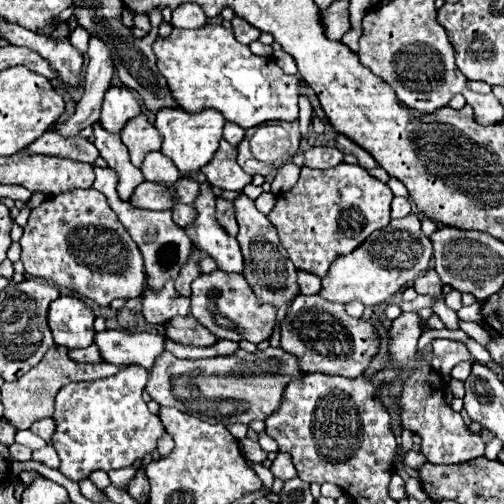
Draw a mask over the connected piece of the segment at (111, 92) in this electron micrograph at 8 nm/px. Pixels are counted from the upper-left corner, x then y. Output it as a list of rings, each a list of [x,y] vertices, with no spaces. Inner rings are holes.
[[[113,86],[107,90],[105,98],[103,98],[103,108],[101,108],[101,116],[99,116],[99,124],[113,134],[119,134],[127,120],[139,116],[141,106],[135,100],[133,92],[127,90],[125,86]]]

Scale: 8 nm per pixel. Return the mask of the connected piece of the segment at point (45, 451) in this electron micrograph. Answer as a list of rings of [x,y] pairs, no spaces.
[[[47,444],[41,450],[35,450],[33,452],[33,460],[41,462],[41,464],[45,464],[49,468],[59,468],[59,456],[57,456],[57,452],[55,452],[55,448],[51,444]]]

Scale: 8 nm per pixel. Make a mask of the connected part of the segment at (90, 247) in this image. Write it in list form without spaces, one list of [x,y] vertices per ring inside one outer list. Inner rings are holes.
[[[79,188],[73,192],[63,192],[59,196],[47,196],[37,208],[31,210],[27,226],[23,228],[21,248],[23,248],[21,262],[29,276],[53,282],[55,286],[61,288],[69,288],[79,296],[97,302],[99,306],[109,306],[109,302],[115,298],[125,300],[137,298],[143,292],[145,284],[143,256],[133,238],[129,236],[129,232],[125,230],[125,226],[109,208],[105,196],[93,188],[87,190]]]

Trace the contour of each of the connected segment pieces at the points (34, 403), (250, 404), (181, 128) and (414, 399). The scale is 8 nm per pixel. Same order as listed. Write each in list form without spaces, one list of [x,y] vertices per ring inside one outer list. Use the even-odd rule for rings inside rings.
[[[51,346],[47,350],[47,354],[43,356],[43,360],[31,368],[25,376],[21,376],[15,382],[5,382],[1,388],[1,404],[3,404],[3,418],[19,432],[19,430],[27,430],[33,420],[39,418],[47,418],[53,416],[53,404],[55,404],[55,396],[57,392],[67,384],[67,382],[85,382],[85,380],[99,380],[99,378],[107,378],[113,376],[115,372],[123,370],[125,366],[115,366],[115,364],[107,364],[107,362],[99,362],[99,364],[79,364],[73,362],[67,356],[67,348],[59,348],[59,346]]]
[[[267,348],[249,354],[237,350],[233,356],[217,356],[207,360],[179,360],[163,352],[149,372],[147,394],[161,406],[175,406],[181,412],[191,412],[199,420],[215,424],[249,424],[251,420],[267,420],[281,402],[285,386],[293,378],[301,378],[297,358],[283,352],[283,348]]]
[[[163,108],[155,116],[155,128],[163,134],[161,154],[165,154],[175,162],[181,176],[197,174],[207,162],[211,162],[215,150],[219,148],[219,140],[223,138],[223,124],[225,124],[225,118],[213,110],[191,114],[179,108]]]
[[[417,360],[417,366],[413,368],[413,374],[403,382],[403,394],[399,398],[399,424],[403,430],[409,430],[413,434],[421,436],[421,452],[431,464],[461,464],[469,462],[477,456],[485,454],[485,442],[479,434],[471,432],[469,426],[465,424],[463,416],[455,412],[447,402],[445,402],[445,382],[439,372],[433,370],[433,366],[425,360]]]

